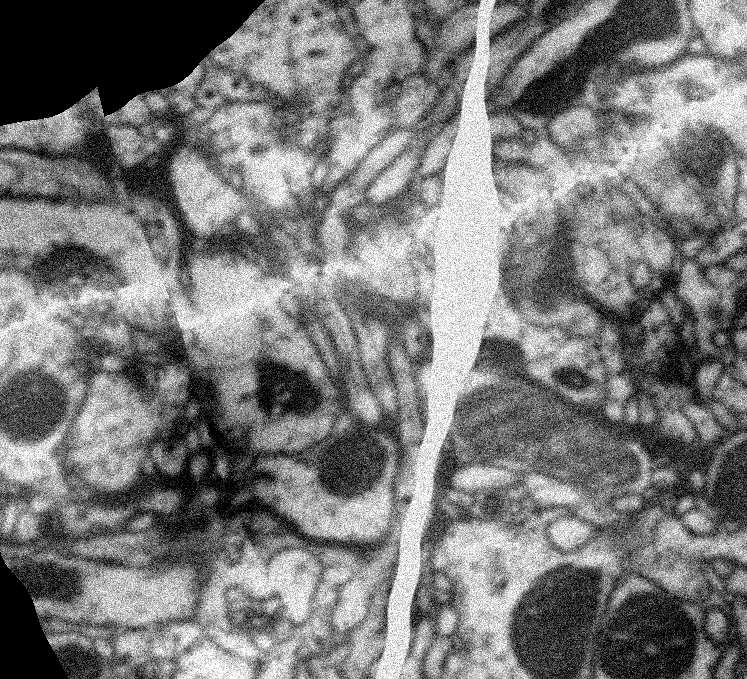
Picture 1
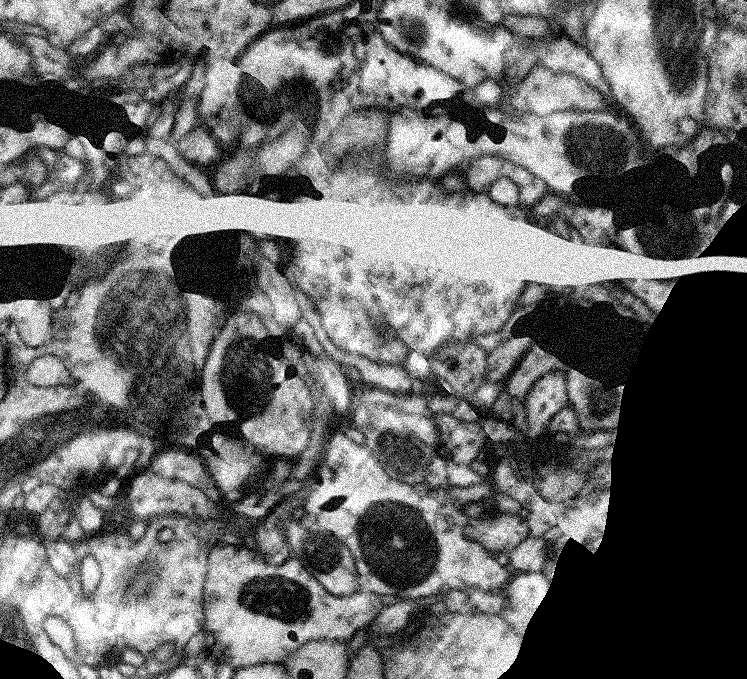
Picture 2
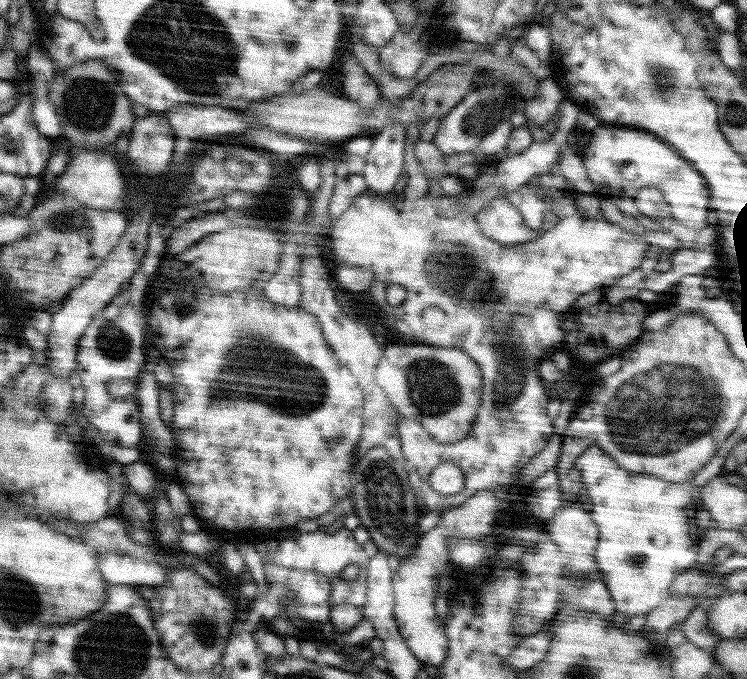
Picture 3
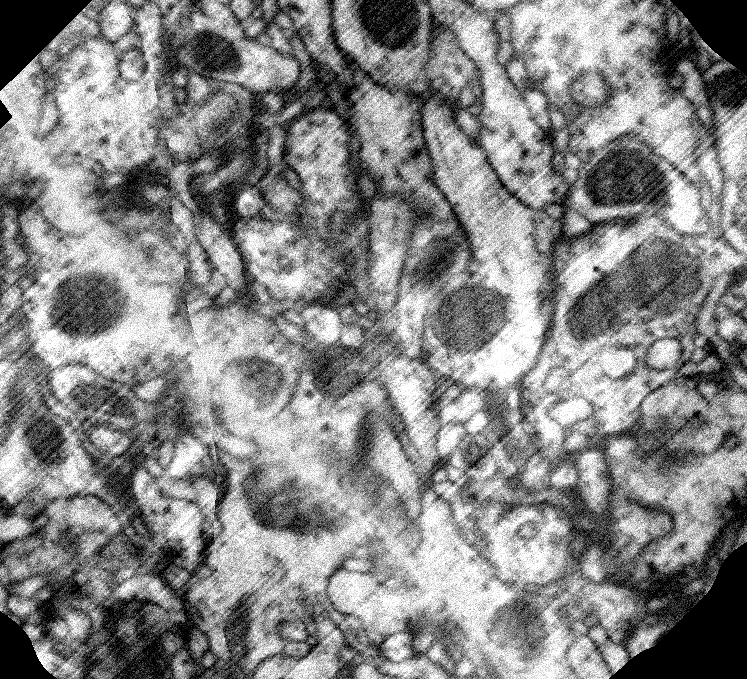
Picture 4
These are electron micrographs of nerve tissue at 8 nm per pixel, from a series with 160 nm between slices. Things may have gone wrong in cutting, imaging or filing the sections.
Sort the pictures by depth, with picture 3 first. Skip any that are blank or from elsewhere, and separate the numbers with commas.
3, 2, 4, 1

